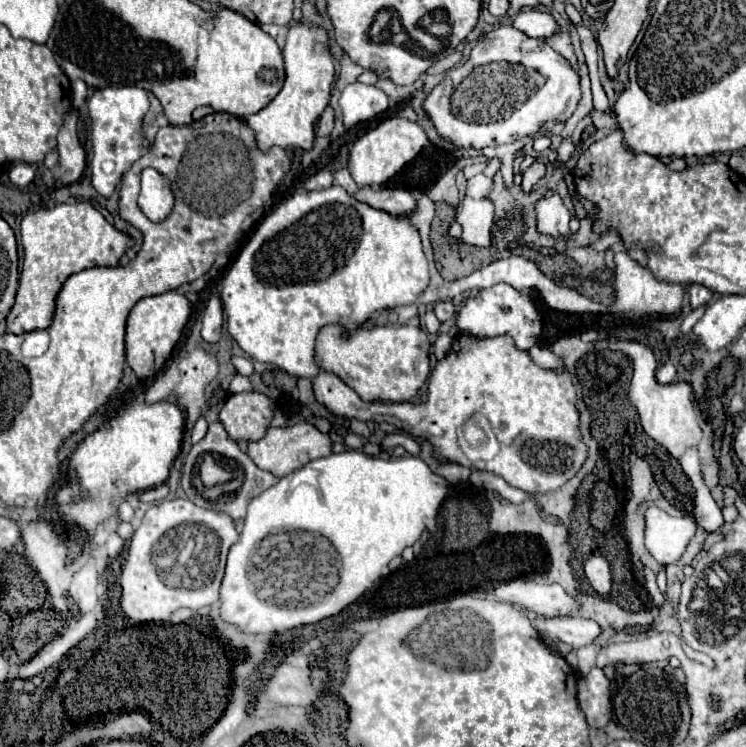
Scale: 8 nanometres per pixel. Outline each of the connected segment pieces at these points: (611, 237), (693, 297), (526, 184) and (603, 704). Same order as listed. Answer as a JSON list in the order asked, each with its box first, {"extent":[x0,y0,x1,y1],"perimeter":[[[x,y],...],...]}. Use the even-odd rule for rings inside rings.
[{"extent":[593,230,621,250],"perimeter":[[[611,230],[611,232],[607,232],[603,238],[601,238],[601,242],[597,242],[593,248],[595,250],[607,250],[607,248],[611,248],[615,242],[619,242],[621,240],[621,236],[615,232],[615,230]]]},{"extent":[689,284,713,310],"perimeter":[[[693,284],[689,288],[689,304],[691,304],[691,310],[699,308],[699,306],[705,306],[709,300],[711,300],[713,292],[701,284]]]},{"extent":[523,162,547,192],"perimeter":[[[533,162],[533,164],[529,166],[529,170],[523,174],[523,190],[529,192],[531,186],[545,176],[545,170],[547,170],[547,166],[545,166],[543,162]]]},{"extent":[577,666,611,728],"perimeter":[[[595,666],[587,678],[579,680],[577,698],[587,716],[587,724],[603,728],[611,720],[611,680],[607,680],[601,668]]]}]

